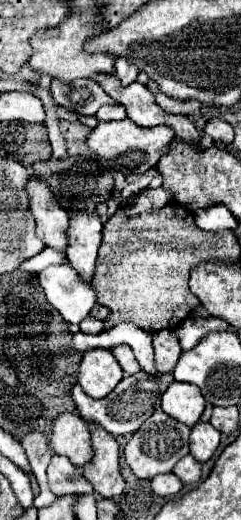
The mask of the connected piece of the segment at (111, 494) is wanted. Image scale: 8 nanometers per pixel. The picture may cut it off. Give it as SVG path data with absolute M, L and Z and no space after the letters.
M87 423L93 441L93 459L83 465L83 477L93 485L93 491L105 499L117 499L125 489L125 479L119 473L119 445L113 435L95 423Z

